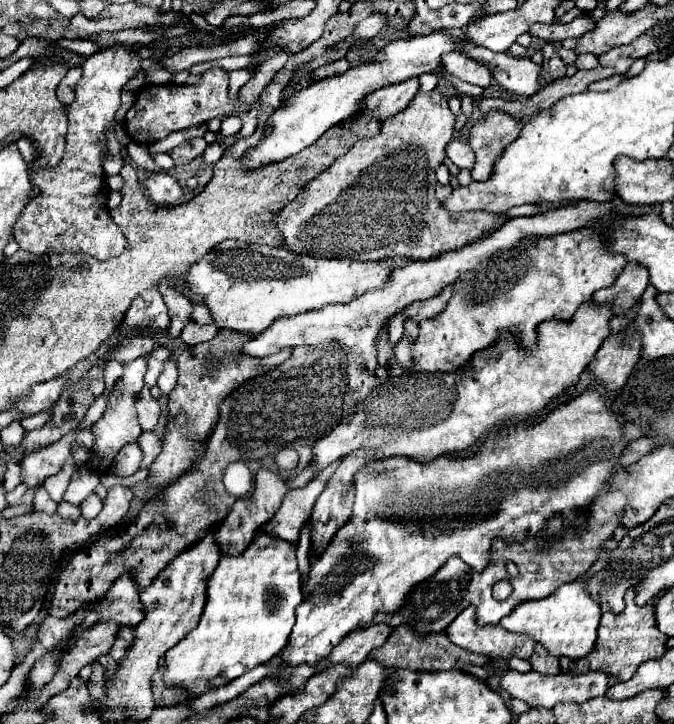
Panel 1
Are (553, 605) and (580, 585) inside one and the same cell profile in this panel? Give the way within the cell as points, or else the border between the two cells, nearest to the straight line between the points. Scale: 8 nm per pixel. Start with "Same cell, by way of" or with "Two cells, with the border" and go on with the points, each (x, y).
Same cell, by way of (569, 601)

